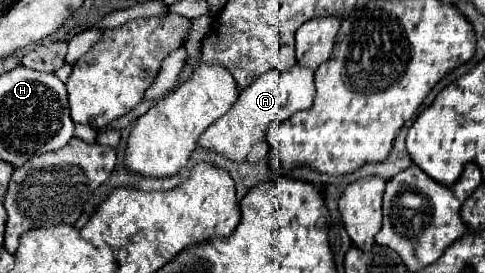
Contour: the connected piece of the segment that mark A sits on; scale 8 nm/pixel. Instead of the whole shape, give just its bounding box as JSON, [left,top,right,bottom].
[199,64,315,162]

